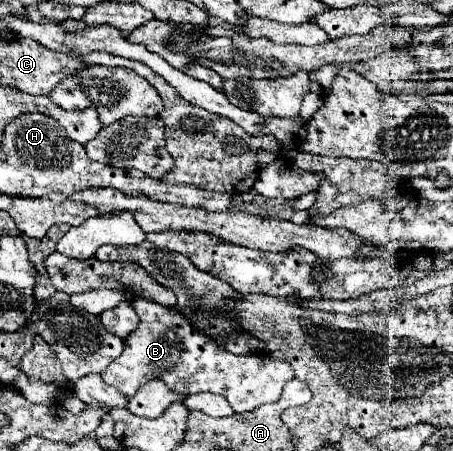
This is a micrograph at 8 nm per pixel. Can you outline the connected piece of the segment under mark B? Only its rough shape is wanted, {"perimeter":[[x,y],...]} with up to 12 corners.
{"perimeter":[[146,299],[102,379],[130,397],[156,377],[218,393],[236,413],[294,377],[268,353],[234,355]]}

